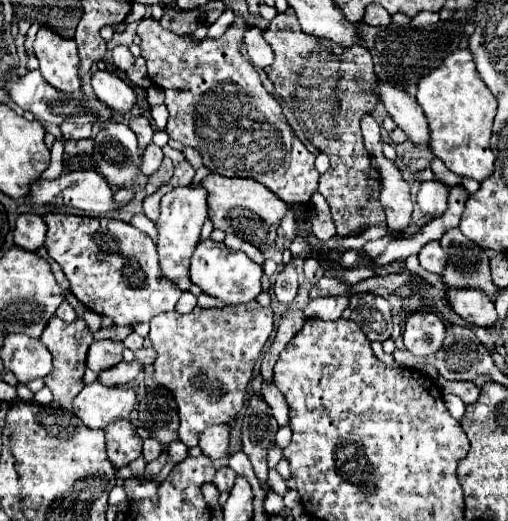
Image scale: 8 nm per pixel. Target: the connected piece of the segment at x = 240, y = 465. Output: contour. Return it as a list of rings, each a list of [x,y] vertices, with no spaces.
[[[235,452],[235,454],[231,454],[231,456],[229,456],[229,466],[231,466],[239,476],[247,478],[247,482],[251,484],[253,490],[257,490],[257,486],[261,486],[245,452]]]

